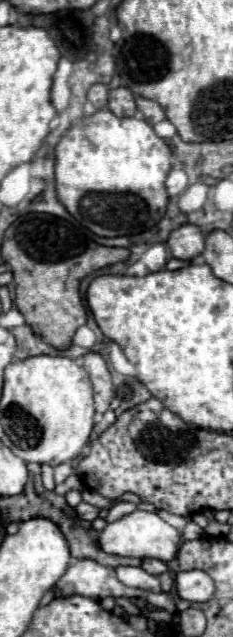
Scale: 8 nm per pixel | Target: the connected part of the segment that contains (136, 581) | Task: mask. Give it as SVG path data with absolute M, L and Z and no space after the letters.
M120 566L120 568L116 568L116 574L118 574L120 582L126 586L142 588L142 590L150 590L150 592L160 592L160 580L142 568Z

